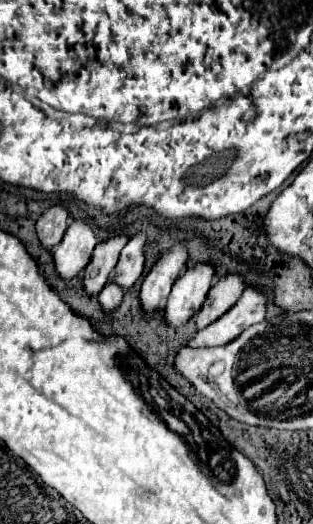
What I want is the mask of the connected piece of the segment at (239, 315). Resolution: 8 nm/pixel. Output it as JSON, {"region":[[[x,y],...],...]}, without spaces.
{"region":[[[247,288],[229,312],[225,312],[211,326],[199,330],[197,336],[187,342],[187,346],[191,346],[191,348],[213,348],[213,346],[229,344],[243,330],[247,330],[251,324],[263,322],[265,302],[267,302],[265,294],[261,294],[257,288]]]}

